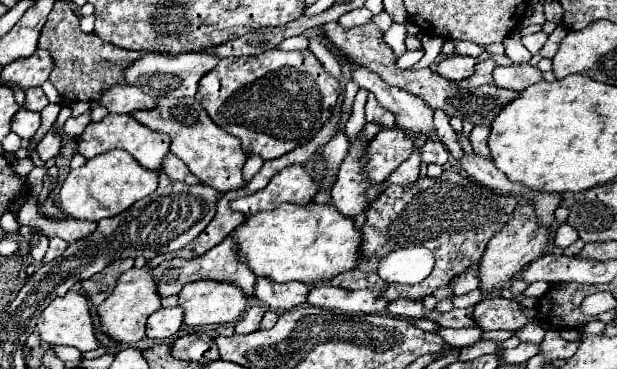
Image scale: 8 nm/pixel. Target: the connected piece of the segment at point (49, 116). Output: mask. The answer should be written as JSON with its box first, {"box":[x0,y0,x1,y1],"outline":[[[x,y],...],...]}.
{"box":[35,104,61,142],"outline":[[[47,104],[47,106],[45,106],[45,110],[41,112],[41,118],[43,118],[41,130],[35,134],[35,140],[37,140],[37,142],[51,130],[51,126],[53,126],[53,122],[55,122],[55,118],[57,118],[57,114],[59,114],[60,110],[61,106],[59,106],[59,104]]]}

